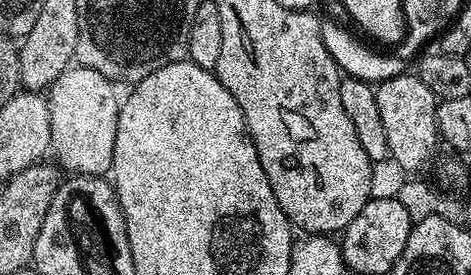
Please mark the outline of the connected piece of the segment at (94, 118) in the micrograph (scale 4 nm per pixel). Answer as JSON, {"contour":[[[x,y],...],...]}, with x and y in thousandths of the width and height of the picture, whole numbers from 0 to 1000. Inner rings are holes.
{"contour":[[[155,236],[125,273],[102,320],[100,364],[106,404],[108,542],[119,556],[123,596],[149,633],[225,640],[238,607],[240,535],[246,524],[248,425],[255,356],[244,338],[238,291],[206,255]]]}

